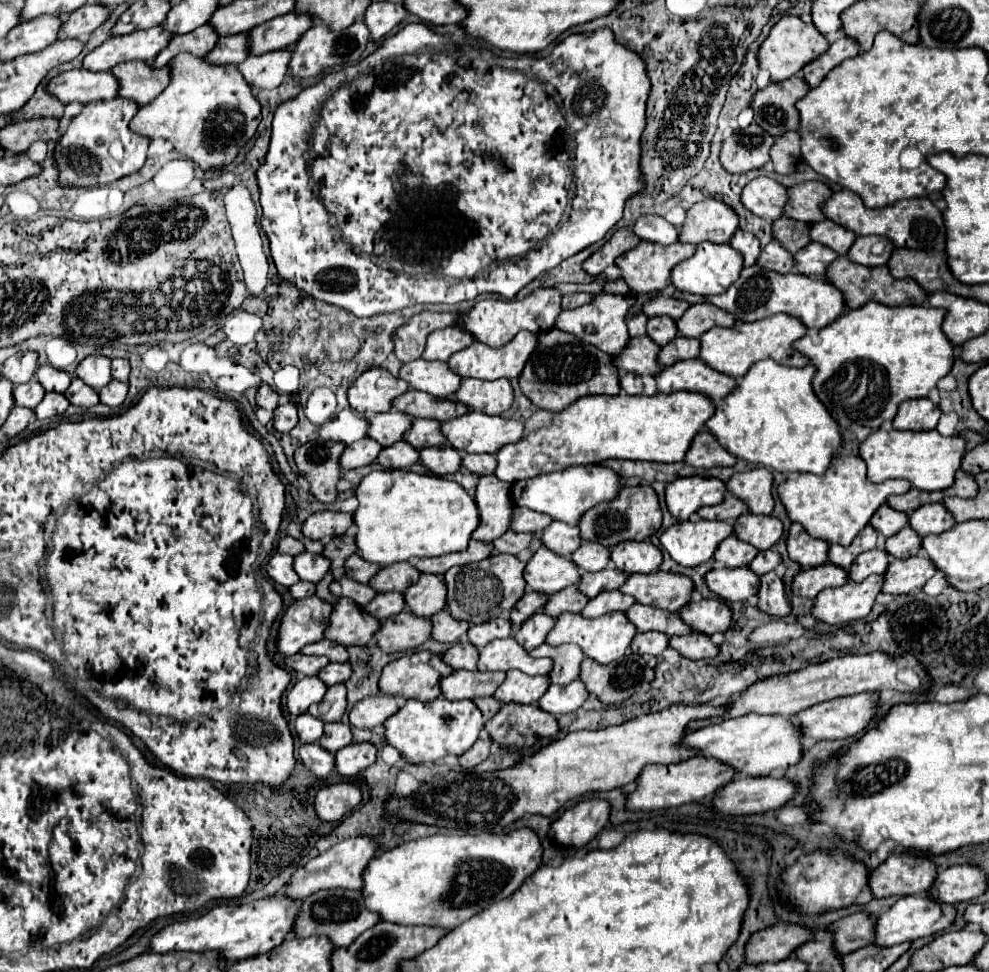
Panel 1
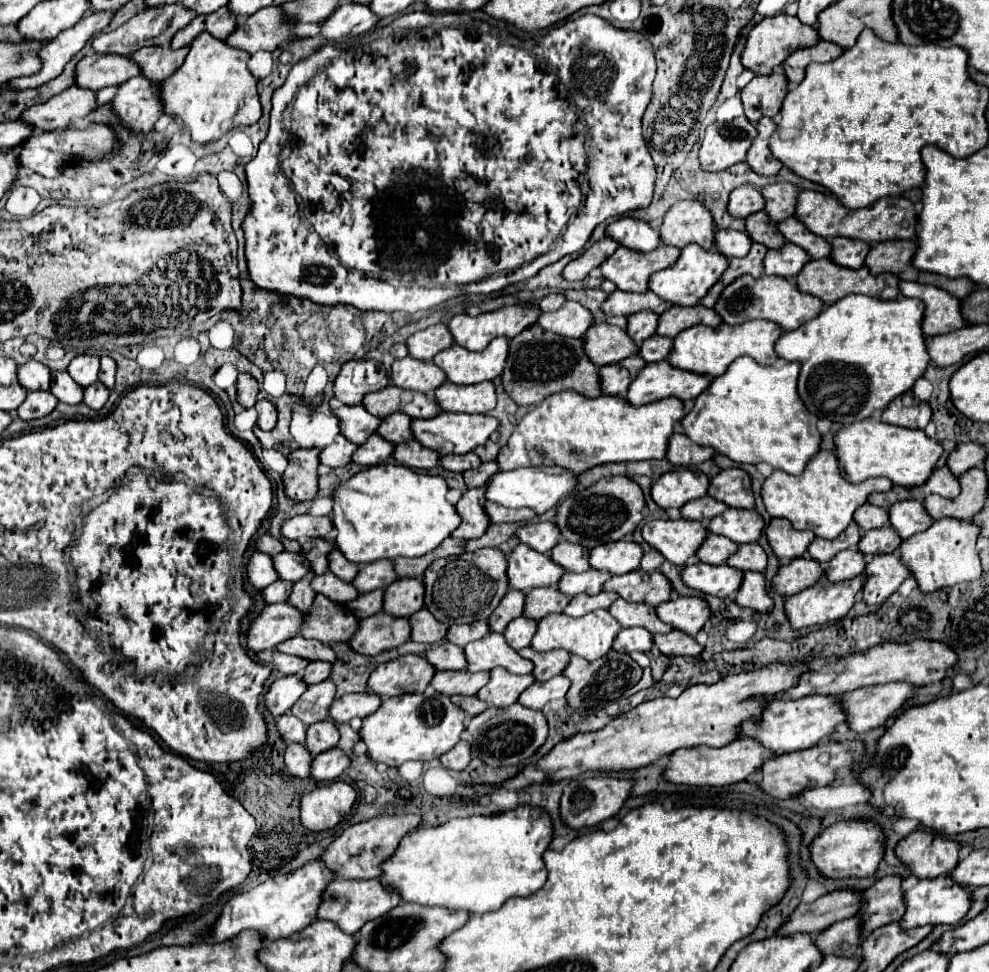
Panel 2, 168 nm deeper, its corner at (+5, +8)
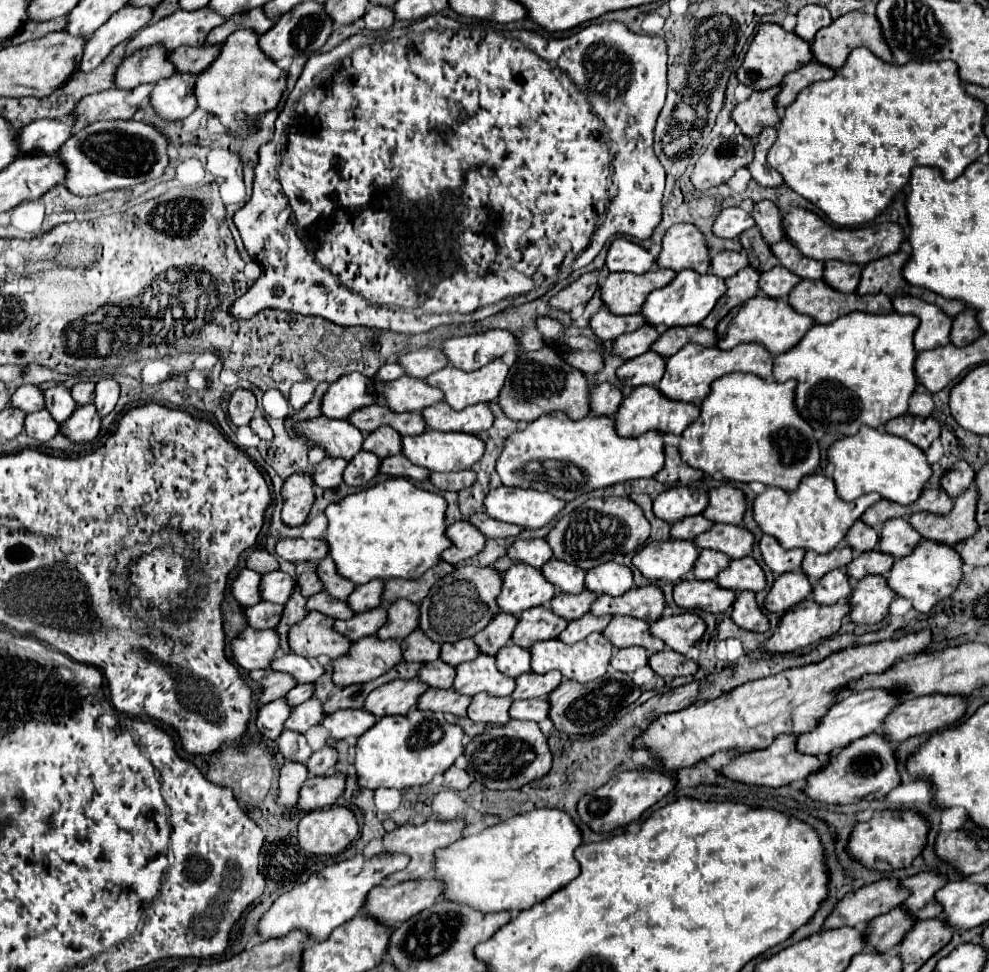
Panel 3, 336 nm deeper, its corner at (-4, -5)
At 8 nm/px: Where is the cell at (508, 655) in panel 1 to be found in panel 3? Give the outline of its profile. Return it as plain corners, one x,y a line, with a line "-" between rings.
478,655
476,659
456,667
452,689
468,697
482,691
492,697
506,697
514,691
514,679
506,679
506,675
496,669
492,655

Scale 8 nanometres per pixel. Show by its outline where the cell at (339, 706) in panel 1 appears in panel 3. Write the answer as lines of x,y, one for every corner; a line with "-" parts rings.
308,699
306,703
300,703
298,707
292,709
284,727
290,731
296,731
296,733
306,733
312,725
322,723
322,719
324,719
322,705
316,699

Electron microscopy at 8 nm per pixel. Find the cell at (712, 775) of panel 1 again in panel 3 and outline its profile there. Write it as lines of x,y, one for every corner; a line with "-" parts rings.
778,735
768,749
744,753
742,757
738,757
728,767
722,767
720,771
730,779
736,779
742,783
754,783
754,785
768,785
768,787
780,787
780,785
790,785
794,781
804,781
808,775
822,769
824,761
816,755
800,753
794,745
796,739
798,739
796,735

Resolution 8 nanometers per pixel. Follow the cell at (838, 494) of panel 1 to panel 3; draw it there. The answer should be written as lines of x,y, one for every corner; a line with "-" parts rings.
808,475
790,495
784,493
780,487
766,487
766,491
756,495
752,503
752,517
758,523
760,531
764,535
772,535
784,549
802,547
816,553
826,553
844,539
852,523
856,523
856,519
878,499
878,493
868,493
846,503
838,499
832,479
828,479
826,475

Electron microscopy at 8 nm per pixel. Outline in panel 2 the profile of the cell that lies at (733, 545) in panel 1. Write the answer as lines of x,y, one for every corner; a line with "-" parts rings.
709,534
709,538
705,540
705,546
701,546
701,552
697,552
701,562
707,564
725,564
727,558
739,548
739,544
731,542
725,536
717,536
717,534

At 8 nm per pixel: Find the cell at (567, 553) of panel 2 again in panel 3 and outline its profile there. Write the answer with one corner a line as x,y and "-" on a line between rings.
550,559
544,563
544,567
540,571
546,577
546,581
550,581
556,589
560,589
564,593
582,591
582,579
586,573
580,567
562,563
558,559

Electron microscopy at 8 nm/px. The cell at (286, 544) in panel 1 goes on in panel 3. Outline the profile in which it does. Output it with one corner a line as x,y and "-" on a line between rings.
252,551
248,557
246,557
246,567
264,575
264,573
272,573
278,569
278,561
274,555
270,555
268,551

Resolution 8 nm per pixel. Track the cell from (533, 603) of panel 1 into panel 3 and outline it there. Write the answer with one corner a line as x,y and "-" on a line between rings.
506,613
494,615
494,619
486,625
486,629
482,629
474,635
474,641
480,649
480,653
496,655
502,647
506,647
510,643
514,623
516,623
516,615
514,617
506,615

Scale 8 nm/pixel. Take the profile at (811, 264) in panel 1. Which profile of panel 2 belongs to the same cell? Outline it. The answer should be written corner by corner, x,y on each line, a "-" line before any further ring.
787,242
781,248
769,250
763,264
765,264
765,274
795,278
809,260
811,260
811,256
805,250
801,250
801,246

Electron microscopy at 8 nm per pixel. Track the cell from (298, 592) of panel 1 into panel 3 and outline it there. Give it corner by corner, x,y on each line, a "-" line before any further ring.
260,601
260,603
244,609
246,625
256,631
276,627
280,617
282,617
282,605
274,605
274,603
266,603
266,601

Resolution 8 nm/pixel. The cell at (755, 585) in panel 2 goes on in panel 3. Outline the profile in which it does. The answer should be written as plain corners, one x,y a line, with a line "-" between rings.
740,591
736,601
732,603
732,613
730,613
732,621
746,631
756,631
756,633
764,633
768,631
768,619
766,615
758,609
754,593
752,591

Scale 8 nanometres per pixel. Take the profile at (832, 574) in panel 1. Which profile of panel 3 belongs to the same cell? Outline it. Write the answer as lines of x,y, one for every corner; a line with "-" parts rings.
800,571
784,573
772,583
772,587
764,599
764,607
770,613
782,615
796,603
804,601
810,595
810,591
812,591
812,585
810,585
810,581
806,581
806,575
802,575

